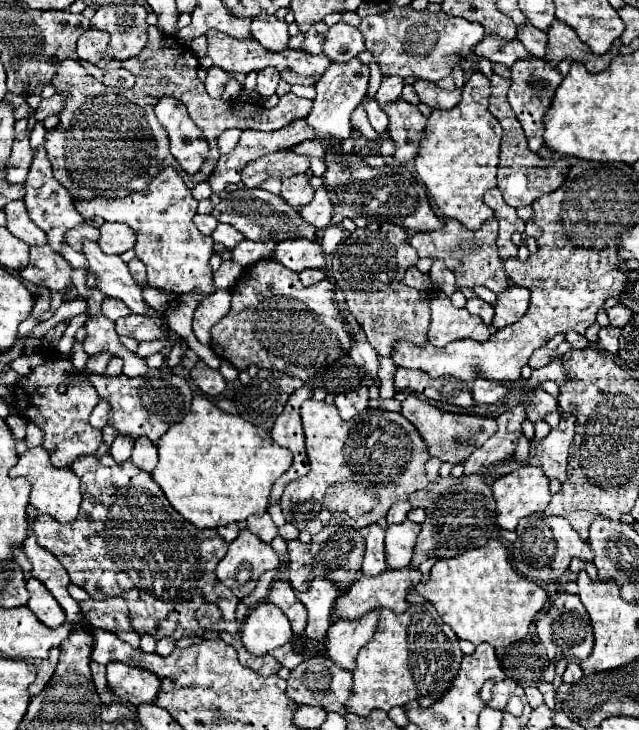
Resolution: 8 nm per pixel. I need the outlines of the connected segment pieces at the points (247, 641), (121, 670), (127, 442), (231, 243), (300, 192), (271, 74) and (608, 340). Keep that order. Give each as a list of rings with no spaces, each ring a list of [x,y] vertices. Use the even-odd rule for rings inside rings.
[[[261,602],[253,608],[241,628],[241,642],[255,656],[263,656],[277,646],[291,642],[291,638],[289,620],[277,606],[271,606],[271,602]]]
[[[111,662],[107,666],[107,684],[115,696],[129,702],[155,702],[161,680],[149,670],[137,670],[123,662]]]
[[[119,434],[119,436],[115,438],[115,442],[111,444],[109,454],[111,454],[117,462],[125,462],[125,460],[131,458],[133,444],[135,444],[135,440],[133,440],[131,436],[123,436],[123,434]]]
[[[219,224],[219,226],[215,228],[215,232],[211,234],[211,238],[213,238],[215,242],[221,242],[221,244],[227,246],[227,248],[235,248],[245,236],[243,236],[239,230],[235,230],[233,226],[229,226],[229,224]]]
[[[305,174],[287,178],[281,182],[281,198],[291,206],[291,208],[301,208],[313,200],[313,190],[309,186],[309,180]]]
[[[265,68],[265,70],[259,70],[259,76],[257,76],[257,86],[255,86],[255,90],[263,96],[263,98],[267,98],[267,96],[273,96],[275,94],[275,90],[277,90],[277,84],[279,84],[279,74],[277,74],[277,70],[273,70],[273,68]]]
[[[613,326],[601,328],[599,334],[597,334],[599,348],[601,348],[601,350],[607,350],[607,352],[611,352],[611,354],[615,354],[617,348],[619,348],[619,334],[621,334],[619,328],[613,328]]]

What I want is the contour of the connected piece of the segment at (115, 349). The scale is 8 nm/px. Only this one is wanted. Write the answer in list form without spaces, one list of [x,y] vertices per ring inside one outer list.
[[[103,314],[91,316],[85,322],[85,330],[87,330],[87,336],[83,340],[83,348],[85,348],[85,352],[89,356],[93,356],[93,354],[97,354],[101,350],[109,350],[109,352],[117,354],[119,358],[129,354],[129,350],[125,346],[121,346],[119,336],[113,330],[113,322],[109,318],[105,318]]]

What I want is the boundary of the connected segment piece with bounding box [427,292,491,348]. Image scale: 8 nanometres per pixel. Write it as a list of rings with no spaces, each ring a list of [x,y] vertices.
[[[439,292],[431,298],[431,326],[427,336],[433,346],[441,348],[463,338],[485,342],[491,336],[491,330],[479,316],[471,316],[465,308],[455,308],[451,300]]]

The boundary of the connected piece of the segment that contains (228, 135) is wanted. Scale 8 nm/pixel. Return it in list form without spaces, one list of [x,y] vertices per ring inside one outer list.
[[[234,128],[221,134],[221,138],[218,139],[218,148],[221,155],[230,153],[237,146],[237,141],[239,141],[239,136],[242,132],[243,130]]]

